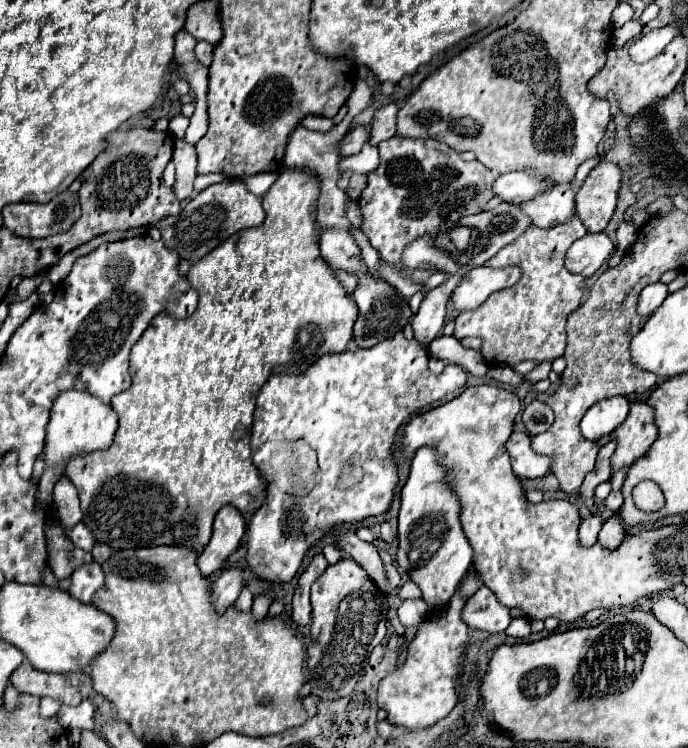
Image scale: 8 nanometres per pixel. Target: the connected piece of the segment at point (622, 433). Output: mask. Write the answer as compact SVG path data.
M633 401L631 413L625 423L615 429L617 449L611 457L611 467L617 471L621 467L633 465L651 443L657 439L655 427L655 411L645 401Z

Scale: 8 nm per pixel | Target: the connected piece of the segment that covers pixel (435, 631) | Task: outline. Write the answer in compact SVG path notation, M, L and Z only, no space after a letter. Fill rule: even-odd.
M455 591L447 603L447 611L427 617L413 641L407 647L405 663L391 677L385 677L379 687L379 707L387 711L387 719L407 729L431 727L441 721L457 705L457 681L461 675L461 661L469 645L469 627L461 619L467 597Z

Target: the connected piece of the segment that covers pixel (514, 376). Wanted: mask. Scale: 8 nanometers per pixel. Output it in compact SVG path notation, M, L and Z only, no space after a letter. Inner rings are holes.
M493 365L487 373L487 377L499 381L499 383L505 383L505 385L511 385L511 387L517 387L521 381L523 381L523 375L519 375L517 371L513 371L511 367L507 365Z

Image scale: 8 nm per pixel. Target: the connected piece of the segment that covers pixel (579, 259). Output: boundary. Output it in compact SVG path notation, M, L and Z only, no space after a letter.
M587 233L583 239L575 241L567 251L565 267L571 273L593 277L599 269L603 269L613 249L615 245L605 233Z

